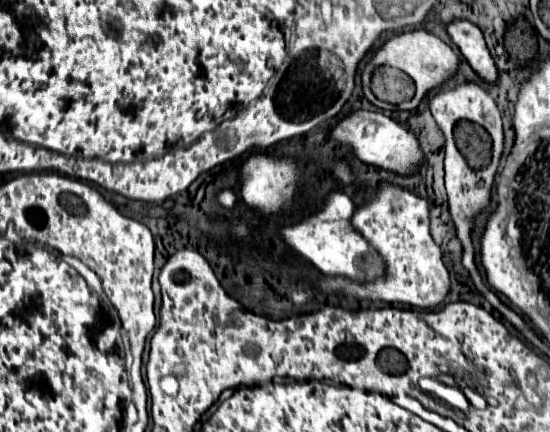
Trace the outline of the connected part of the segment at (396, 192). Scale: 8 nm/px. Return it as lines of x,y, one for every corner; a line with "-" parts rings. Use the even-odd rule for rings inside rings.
382,182
380,191
366,205
358,207
352,225
380,251
386,259
386,275
376,283
358,285
342,277
320,277
316,285
328,293
342,293
348,299
360,297
386,303
408,303
420,309
438,307
450,293
450,273
442,261
442,251
430,235
430,203
418,195
408,193
395,184

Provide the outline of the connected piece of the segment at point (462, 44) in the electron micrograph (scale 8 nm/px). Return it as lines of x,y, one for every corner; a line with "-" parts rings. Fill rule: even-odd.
454,21
448,25
448,35
458,45
460,53
466,57
466,61
476,71
476,75
488,85
496,85
498,69
484,43
482,31
468,21

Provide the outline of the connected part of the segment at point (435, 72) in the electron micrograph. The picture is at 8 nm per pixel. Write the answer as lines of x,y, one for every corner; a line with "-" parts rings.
418,29
418,31
406,31
402,35
388,39
376,51
376,55
372,57
372,61
368,65
390,65
412,77
412,81
416,83
416,95
412,101
396,105
396,109
402,111
402,109
416,109
428,91
442,87
450,77
454,77
460,67
460,57
454,53
454,49
448,43
444,43
442,39
438,39
436,35
432,35
424,29

